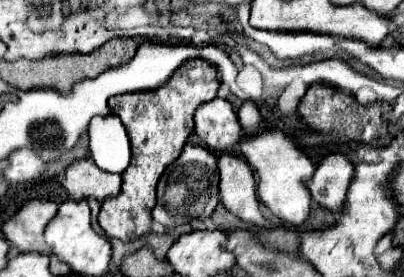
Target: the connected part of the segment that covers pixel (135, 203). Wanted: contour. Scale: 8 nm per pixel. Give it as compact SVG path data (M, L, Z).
M190 59L178 67L162 87L154 91L116 95L108 101L112 113L122 119L132 143L132 161L122 173L122 189L116 197L108 197L102 203L98 215L98 223L108 237L134 241L136 237L150 231L152 209L156 203L156 183L164 169L180 157L184 143L194 129L194 111L202 103L212 101L218 93L218 87L220 81L216 67L204 59Z

